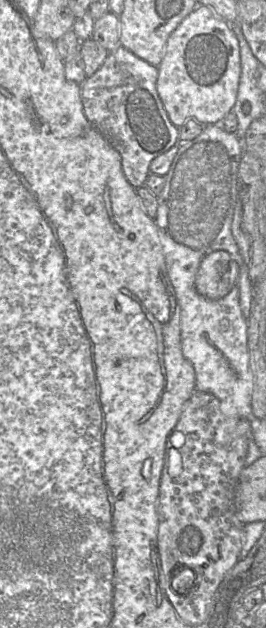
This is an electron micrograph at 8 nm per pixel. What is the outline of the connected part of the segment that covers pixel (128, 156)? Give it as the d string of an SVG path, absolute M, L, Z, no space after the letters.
M119 46L109 53L102 66L80 85L84 115L119 153L125 178L134 187L144 186L154 158L179 144L179 128L168 118L157 93L157 67Z

